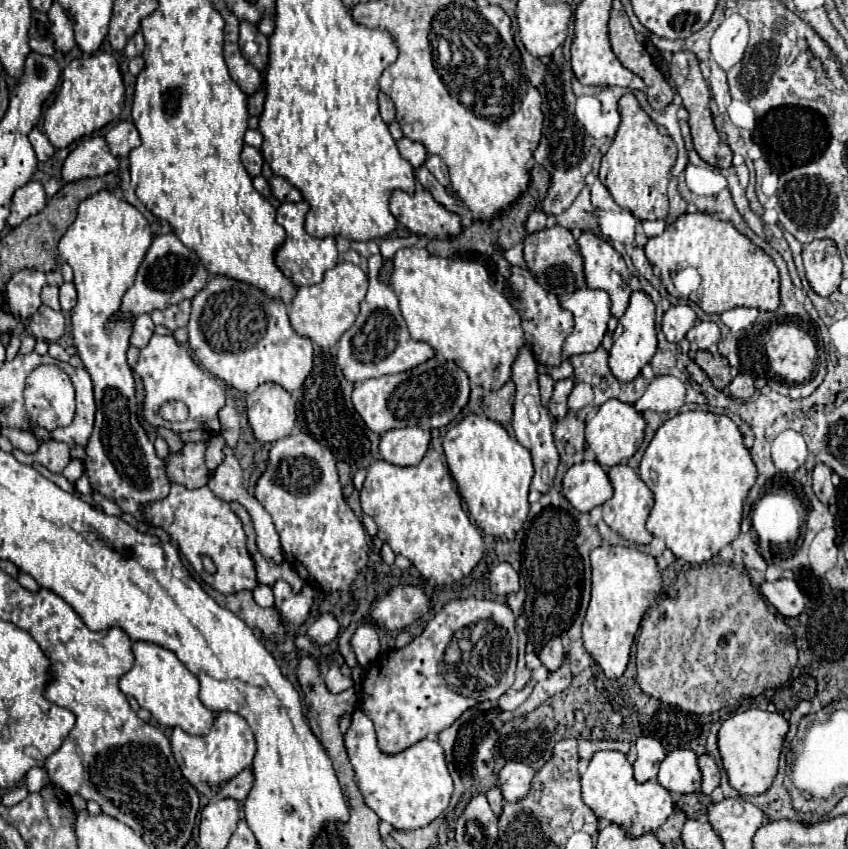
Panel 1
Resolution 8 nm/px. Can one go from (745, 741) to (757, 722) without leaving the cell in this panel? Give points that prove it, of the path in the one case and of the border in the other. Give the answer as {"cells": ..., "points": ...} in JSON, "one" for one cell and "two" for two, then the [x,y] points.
{"cells":"one","points":[[753,732]]}

